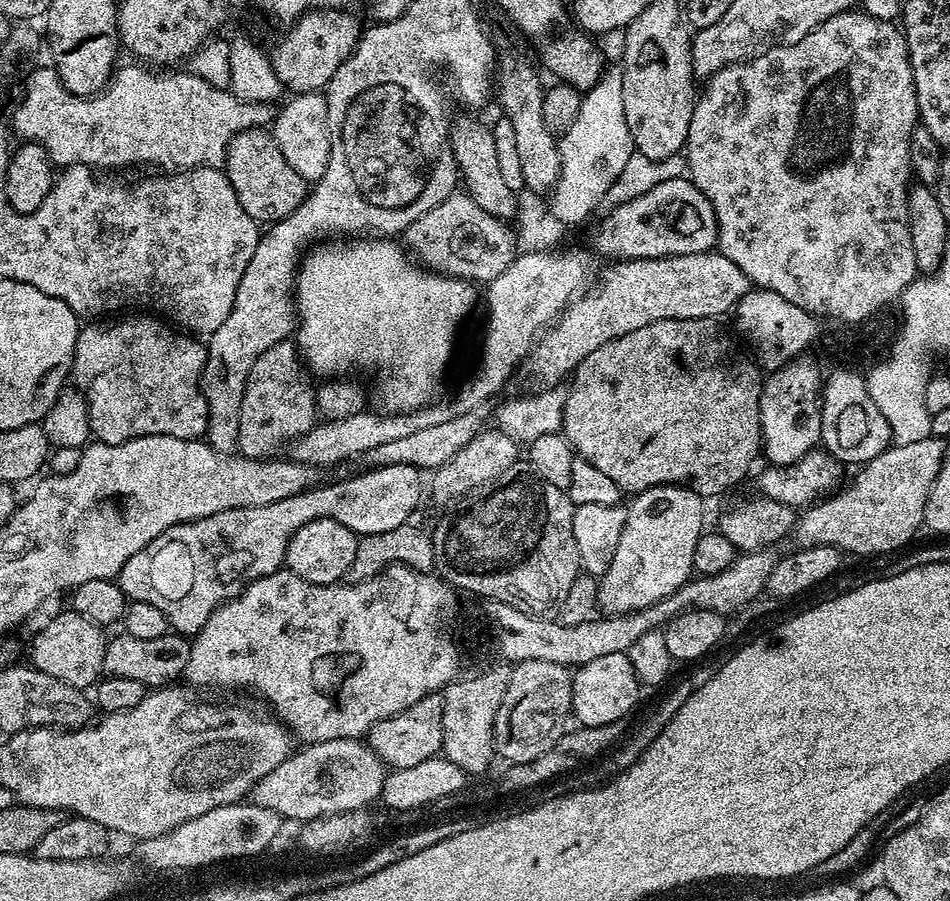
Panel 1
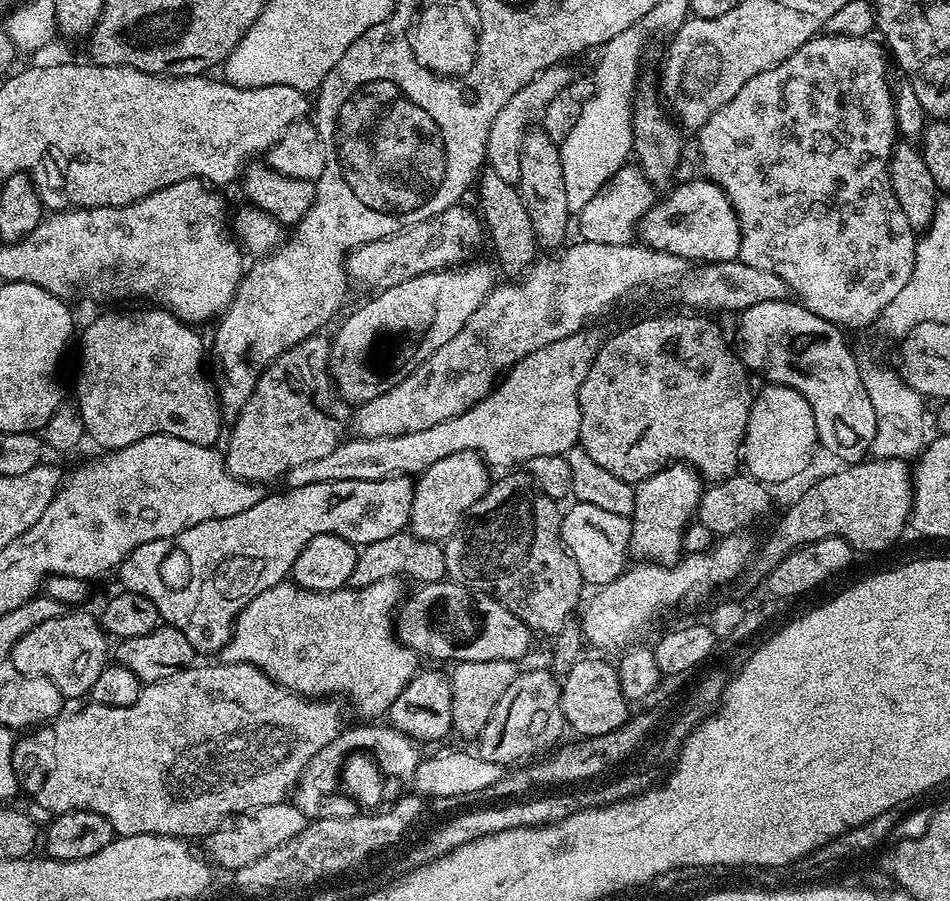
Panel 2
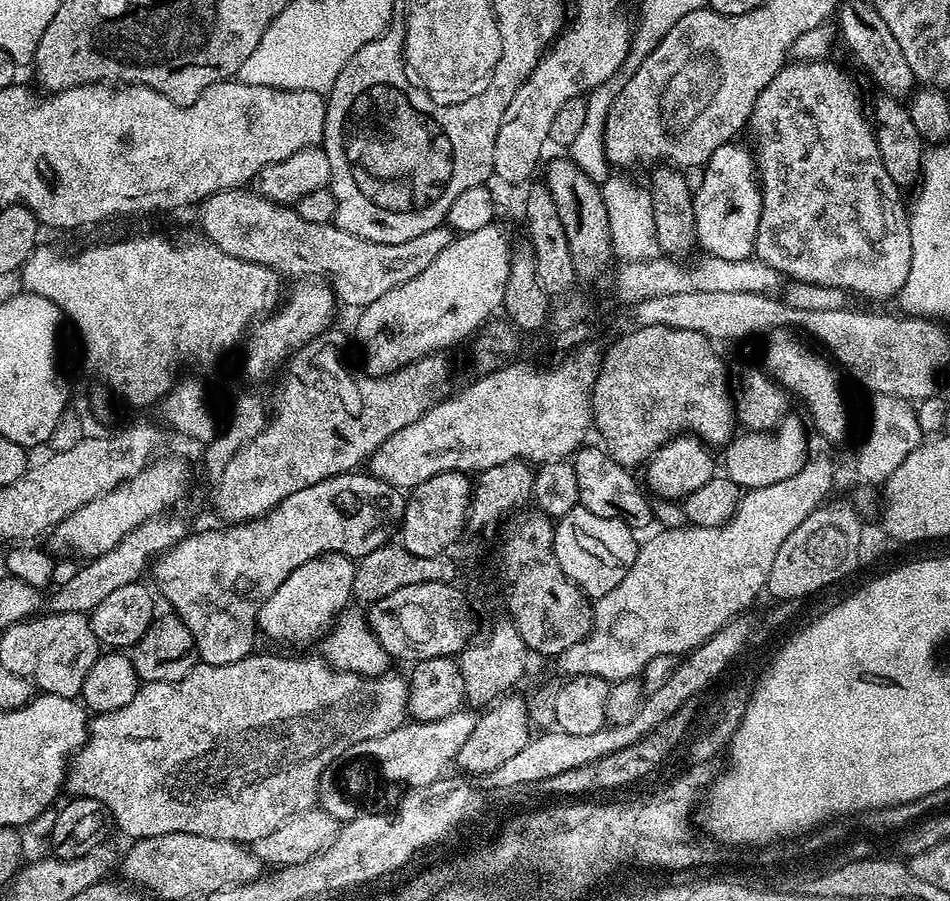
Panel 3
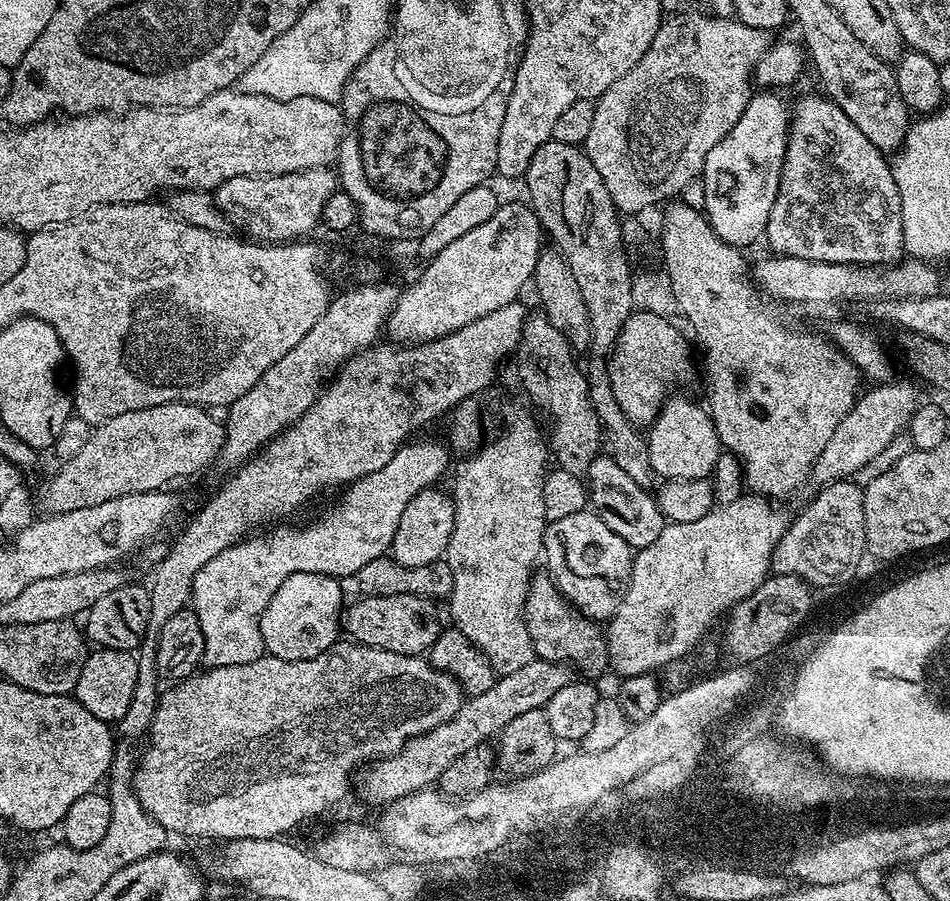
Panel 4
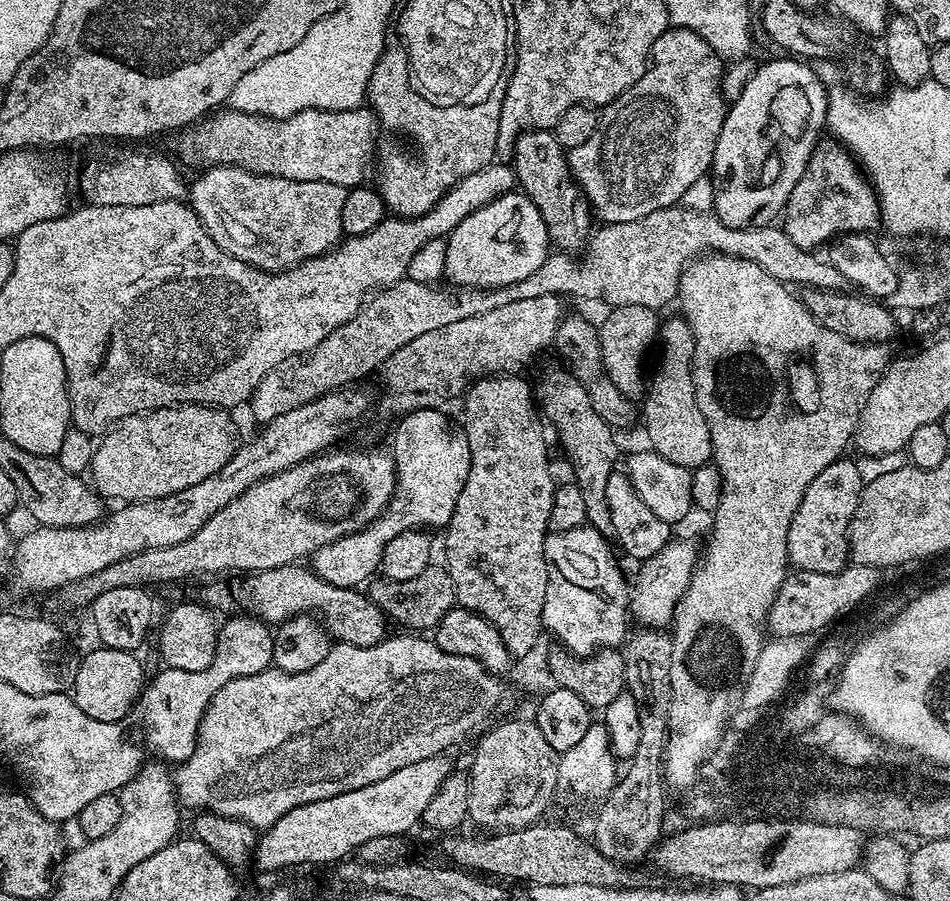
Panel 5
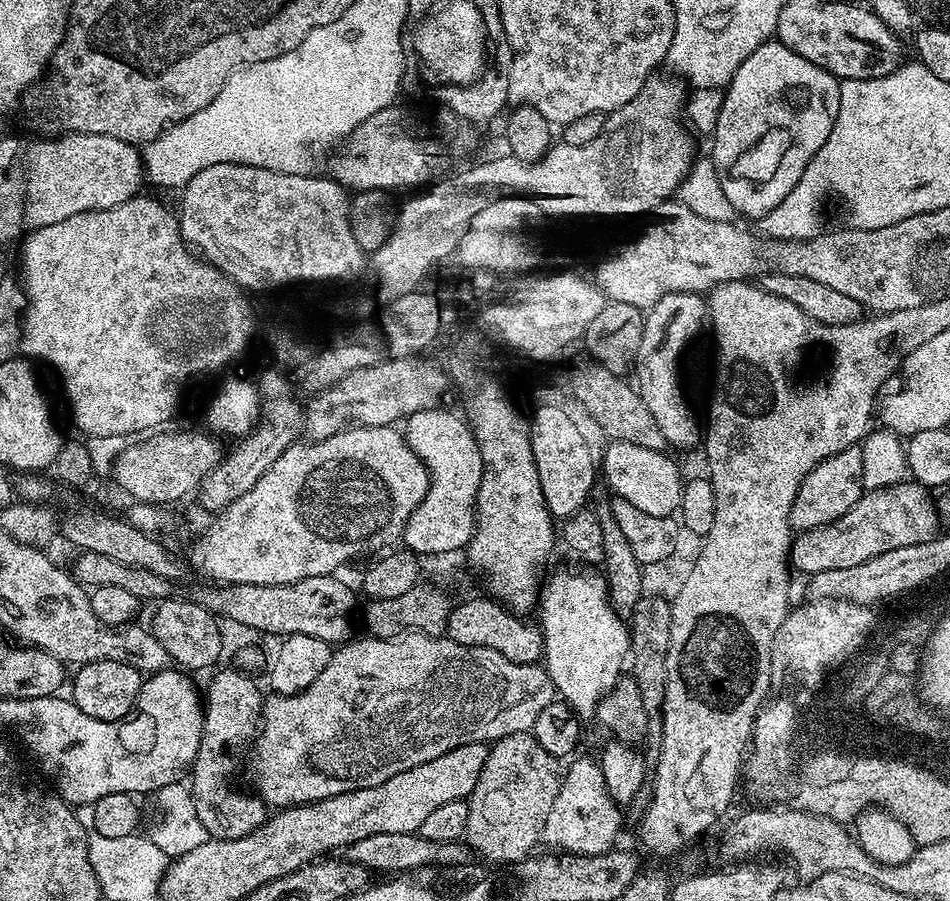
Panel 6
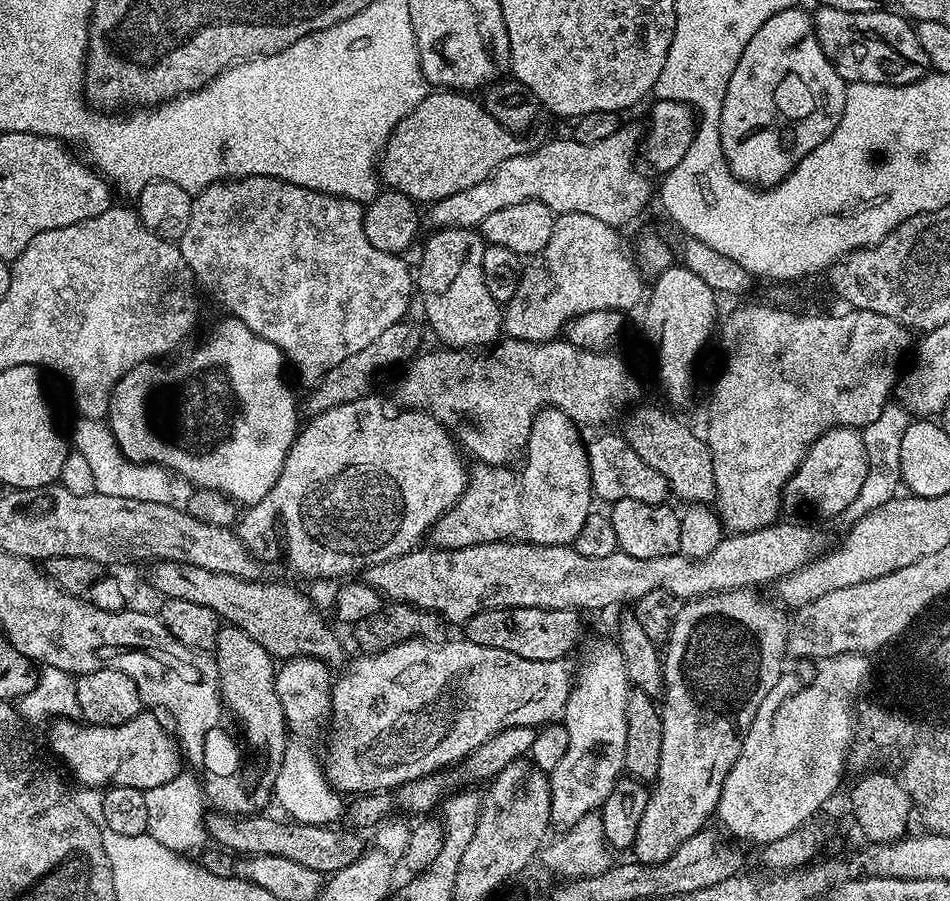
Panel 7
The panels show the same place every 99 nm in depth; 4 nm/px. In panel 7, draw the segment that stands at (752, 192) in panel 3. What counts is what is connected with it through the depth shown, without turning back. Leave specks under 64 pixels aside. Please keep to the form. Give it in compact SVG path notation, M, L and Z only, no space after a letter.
M784 8L773 14L769 20L759 21L753 31L734 74L726 86L726 98L722 102L720 115L720 141L728 169L737 180L761 190L772 188L782 182L838 126L842 110L846 106L848 84L837 74L826 58L816 38L816 27L811 15L800 8Z

